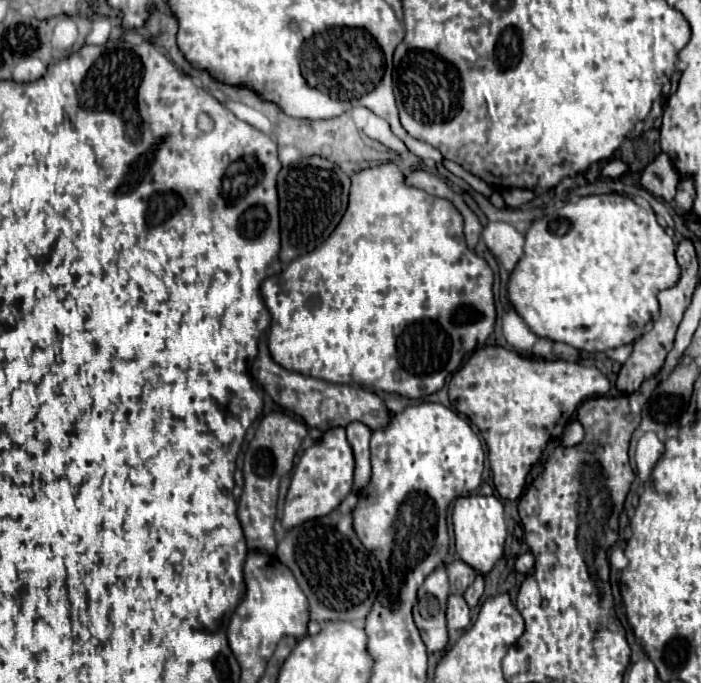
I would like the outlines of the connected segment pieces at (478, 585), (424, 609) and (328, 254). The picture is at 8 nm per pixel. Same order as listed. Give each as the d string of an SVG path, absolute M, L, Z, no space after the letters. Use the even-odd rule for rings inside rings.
M478 574L476 580L474 580L474 582L468 586L468 590L464 592L464 598L466 598L466 602L468 602L470 608L474 608L474 606L478 604L482 592L484 592L484 578Z
M444 568L434 570L418 590L418 614L420 614L420 618L416 620L416 624L420 626L422 642L426 644L428 654L436 654L436 652L440 652L448 646L448 628L446 628L446 600L448 600L448 594L450 594L450 586L448 586L448 576L446 576Z
M380 164L354 174L348 210L334 234L312 254L296 258L282 274L266 278L262 298L272 316L268 348L274 362L326 382L362 384L406 398L438 392L464 356L484 346L496 320L492 270L484 258L466 246L460 212L448 200L408 186L396 164ZM312 268L326 280L328 288L336 288L336 280L340 280L340 302L332 294L332 302L324 304L320 288L312 290L310 296L304 294L304 276L310 280Z

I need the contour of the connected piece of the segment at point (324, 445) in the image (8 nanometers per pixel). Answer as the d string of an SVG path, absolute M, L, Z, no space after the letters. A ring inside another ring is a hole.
M334 428L324 432L322 440L306 448L296 462L286 496L282 528L290 530L300 526L302 522L308 522L310 518L320 518L330 514L342 502L342 498L346 498L346 494L352 492L352 478L354 478L354 456L346 440L344 428Z

